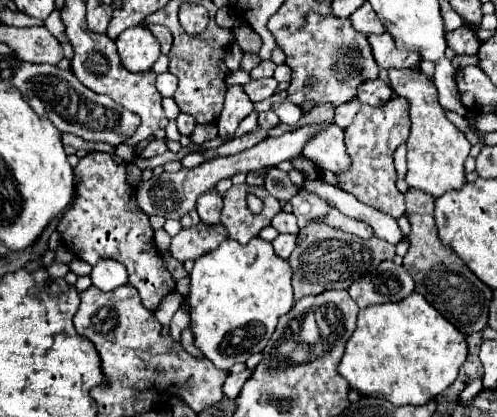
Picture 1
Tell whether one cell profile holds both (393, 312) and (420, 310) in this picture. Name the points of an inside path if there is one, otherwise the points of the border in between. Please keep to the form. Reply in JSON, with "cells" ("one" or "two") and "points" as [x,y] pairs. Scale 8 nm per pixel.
{"cells":"one","points":[[408,323]]}

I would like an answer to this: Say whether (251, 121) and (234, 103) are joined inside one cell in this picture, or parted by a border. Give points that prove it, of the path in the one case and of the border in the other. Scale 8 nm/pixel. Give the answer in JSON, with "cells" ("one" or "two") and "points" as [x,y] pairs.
{"cells":"two","points":[[232,138],[241,121],[254,112]]}

